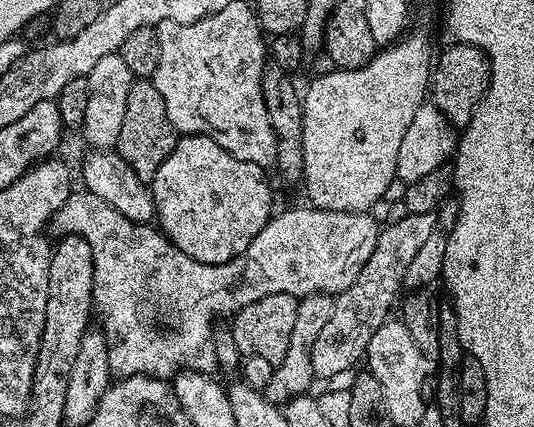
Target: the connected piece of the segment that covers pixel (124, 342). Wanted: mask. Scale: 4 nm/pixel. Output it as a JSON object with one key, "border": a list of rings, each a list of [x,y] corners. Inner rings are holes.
{"border":[[[86,189],[76,190],[67,198],[65,205],[55,211],[49,227],[59,237],[79,235],[89,241],[89,249],[93,249],[91,301],[94,310],[104,315],[101,330],[107,336],[112,374],[118,378],[135,375],[167,377],[167,374],[170,376],[181,370],[210,375],[218,370],[213,335],[215,316],[217,319],[233,317],[241,308],[253,305],[273,293],[289,293],[300,297],[323,294],[334,297],[349,289],[349,285],[357,281],[357,273],[365,269],[365,261],[369,261],[373,245],[377,245],[381,227],[380,224],[375,224],[373,216],[374,214],[362,211],[326,211],[310,205],[291,207],[280,215],[279,212],[272,214],[261,233],[253,237],[246,251],[223,263],[197,262],[193,257],[177,250],[162,230],[145,223],[133,222],[117,209],[113,209],[113,205],[101,201],[101,197]],[[126,306],[131,310],[128,315],[122,311]],[[126,319],[131,331],[124,335],[113,335],[113,322],[123,323]]]}

